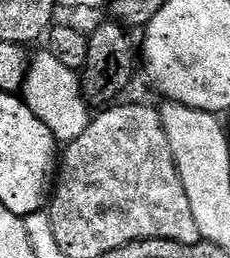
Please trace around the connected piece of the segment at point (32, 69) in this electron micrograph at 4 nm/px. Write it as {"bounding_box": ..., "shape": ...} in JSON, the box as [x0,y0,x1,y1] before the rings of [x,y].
{"bounding_box":[21,48,92,144],"shape":[[[42,48],[38,55],[29,59],[26,67],[26,83],[23,84],[21,97],[27,108],[52,132],[54,141],[59,144],[75,142],[88,128],[92,117],[91,107],[82,96],[82,80],[79,71],[68,68],[48,48]]]}

